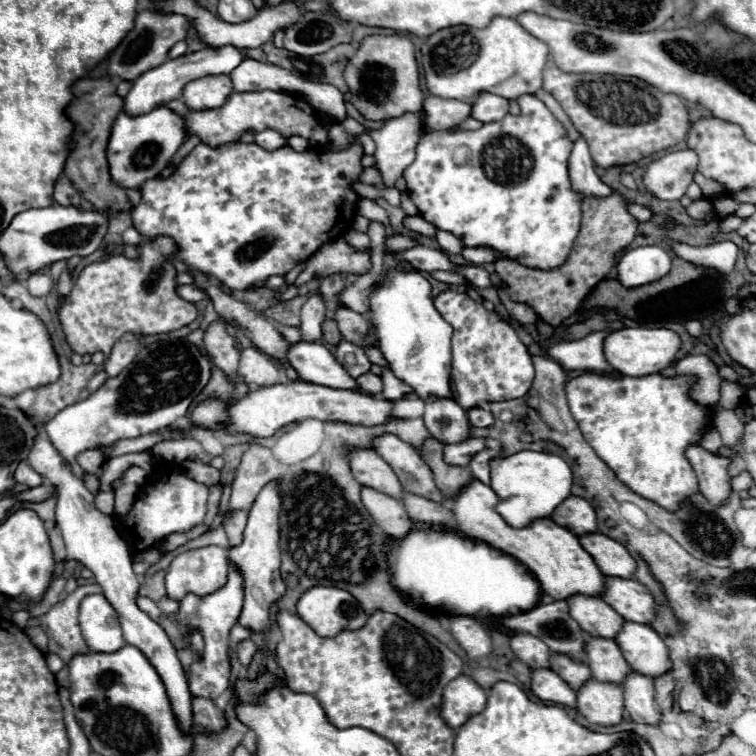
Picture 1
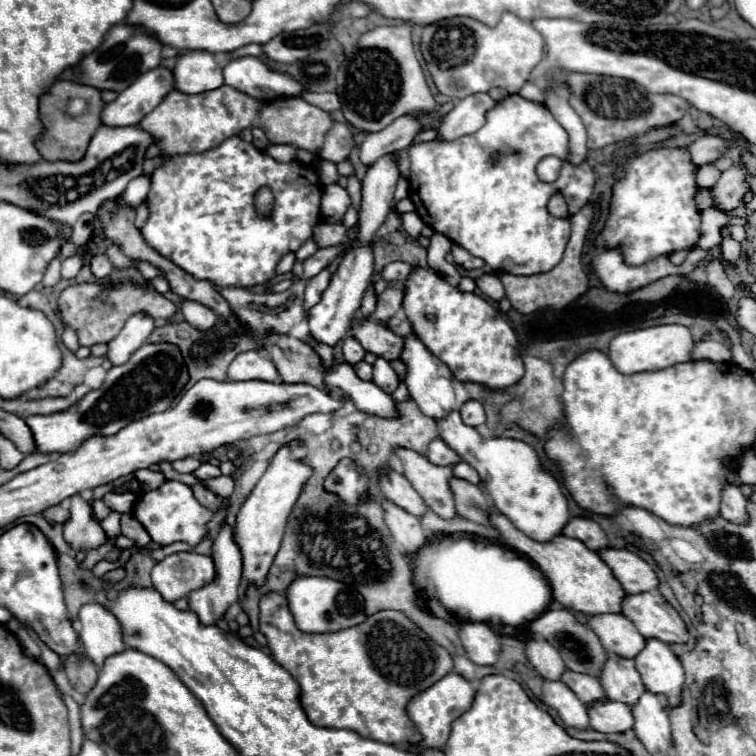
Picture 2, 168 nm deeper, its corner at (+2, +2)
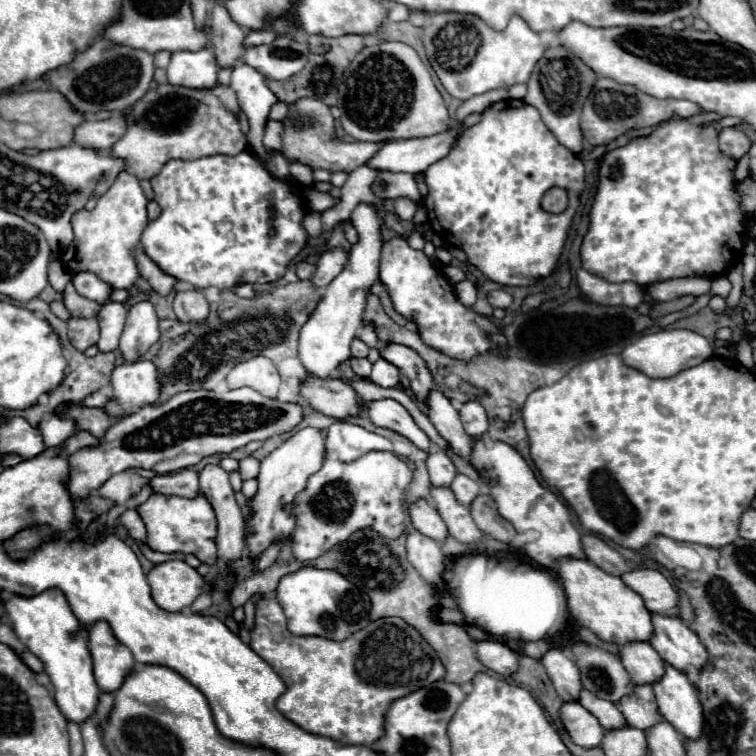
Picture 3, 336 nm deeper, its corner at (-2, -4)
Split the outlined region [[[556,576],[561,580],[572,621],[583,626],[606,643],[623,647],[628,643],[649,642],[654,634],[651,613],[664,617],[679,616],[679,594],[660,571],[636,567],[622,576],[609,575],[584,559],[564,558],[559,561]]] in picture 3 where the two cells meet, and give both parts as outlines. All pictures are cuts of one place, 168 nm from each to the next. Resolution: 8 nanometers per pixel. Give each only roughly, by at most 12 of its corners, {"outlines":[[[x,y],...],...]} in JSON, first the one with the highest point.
{"outlines":[[[559,561],[572,621],[606,643],[649,642],[651,611],[621,576]],[[636,567],[622,581],[651,613],[679,616],[679,594],[660,571]]]}

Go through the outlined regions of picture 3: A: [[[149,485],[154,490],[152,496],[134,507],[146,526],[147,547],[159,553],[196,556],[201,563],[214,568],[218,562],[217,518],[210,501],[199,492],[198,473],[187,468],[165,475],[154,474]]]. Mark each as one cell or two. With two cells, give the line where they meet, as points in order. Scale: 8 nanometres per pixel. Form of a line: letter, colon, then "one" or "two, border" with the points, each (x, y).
A: two, border (154, 492), (186, 497), (191, 497), (199, 492)

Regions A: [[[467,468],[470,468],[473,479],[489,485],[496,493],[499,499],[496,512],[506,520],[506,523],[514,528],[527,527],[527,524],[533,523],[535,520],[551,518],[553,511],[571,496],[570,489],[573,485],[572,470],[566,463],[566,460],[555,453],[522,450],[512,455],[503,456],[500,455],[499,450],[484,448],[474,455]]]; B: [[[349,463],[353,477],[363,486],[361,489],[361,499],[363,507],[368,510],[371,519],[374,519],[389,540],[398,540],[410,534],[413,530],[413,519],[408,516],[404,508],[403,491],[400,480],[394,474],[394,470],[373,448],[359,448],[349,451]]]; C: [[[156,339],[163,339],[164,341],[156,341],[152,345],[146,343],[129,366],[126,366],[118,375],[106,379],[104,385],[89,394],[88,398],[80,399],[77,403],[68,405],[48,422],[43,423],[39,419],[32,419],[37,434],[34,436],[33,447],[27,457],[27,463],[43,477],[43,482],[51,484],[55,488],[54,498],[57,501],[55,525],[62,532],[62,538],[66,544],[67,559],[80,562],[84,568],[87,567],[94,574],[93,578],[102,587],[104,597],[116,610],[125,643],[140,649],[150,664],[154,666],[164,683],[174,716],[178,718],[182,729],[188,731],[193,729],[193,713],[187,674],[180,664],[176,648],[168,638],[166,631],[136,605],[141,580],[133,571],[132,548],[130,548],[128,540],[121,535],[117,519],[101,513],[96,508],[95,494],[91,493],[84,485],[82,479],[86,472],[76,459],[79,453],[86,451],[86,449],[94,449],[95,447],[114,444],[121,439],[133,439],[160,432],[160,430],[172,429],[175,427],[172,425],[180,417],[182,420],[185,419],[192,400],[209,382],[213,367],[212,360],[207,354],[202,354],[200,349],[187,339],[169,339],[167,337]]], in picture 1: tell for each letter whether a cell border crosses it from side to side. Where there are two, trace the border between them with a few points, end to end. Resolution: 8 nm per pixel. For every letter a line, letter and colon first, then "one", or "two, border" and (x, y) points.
A: two, border (500, 455), (493, 457), (488, 462), (489, 484)
B: two, border (363, 487), (370, 486), (401, 500)
C: two, border (44, 423), (45, 435), (55, 450), (65, 460), (68, 467), (81, 480)

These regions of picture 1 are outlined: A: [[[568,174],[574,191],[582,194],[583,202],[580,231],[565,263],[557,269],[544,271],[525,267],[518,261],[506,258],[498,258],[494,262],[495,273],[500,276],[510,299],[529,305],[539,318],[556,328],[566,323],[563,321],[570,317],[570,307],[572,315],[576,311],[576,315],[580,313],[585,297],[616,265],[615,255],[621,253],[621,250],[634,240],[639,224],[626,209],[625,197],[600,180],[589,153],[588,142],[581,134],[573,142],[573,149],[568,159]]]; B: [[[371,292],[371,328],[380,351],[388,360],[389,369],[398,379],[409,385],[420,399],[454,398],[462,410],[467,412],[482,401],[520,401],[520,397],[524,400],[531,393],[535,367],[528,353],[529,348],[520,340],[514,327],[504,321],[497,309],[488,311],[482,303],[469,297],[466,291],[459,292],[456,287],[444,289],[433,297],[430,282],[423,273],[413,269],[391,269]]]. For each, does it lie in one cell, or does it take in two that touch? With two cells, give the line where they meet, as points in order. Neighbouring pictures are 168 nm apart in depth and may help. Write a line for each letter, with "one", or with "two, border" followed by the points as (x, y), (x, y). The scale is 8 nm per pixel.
A: two, border (614, 191), (606, 196), (583, 196)
B: two, border (433, 297), (435, 309), (452, 329), (450, 338), (450, 389), (453, 397)

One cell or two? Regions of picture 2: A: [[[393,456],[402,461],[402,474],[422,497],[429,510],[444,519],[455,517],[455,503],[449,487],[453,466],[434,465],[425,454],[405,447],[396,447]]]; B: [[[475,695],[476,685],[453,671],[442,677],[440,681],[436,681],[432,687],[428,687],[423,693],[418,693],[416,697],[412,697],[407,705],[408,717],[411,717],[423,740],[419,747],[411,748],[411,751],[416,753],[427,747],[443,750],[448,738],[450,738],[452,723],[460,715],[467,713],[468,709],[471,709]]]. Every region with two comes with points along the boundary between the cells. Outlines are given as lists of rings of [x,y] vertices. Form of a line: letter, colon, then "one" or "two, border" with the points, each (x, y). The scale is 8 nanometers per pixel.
A: one
B: one

